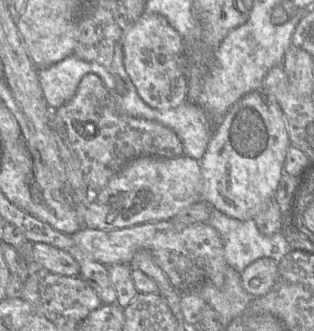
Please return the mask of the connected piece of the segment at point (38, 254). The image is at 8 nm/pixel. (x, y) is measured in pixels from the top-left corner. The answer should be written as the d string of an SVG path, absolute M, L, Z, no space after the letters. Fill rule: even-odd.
M33 243L33 258L52 273L79 276L79 263L66 251L49 244Z

